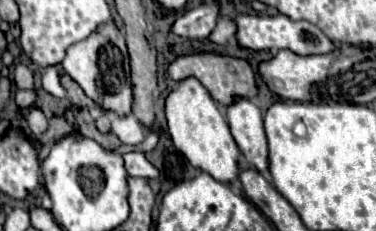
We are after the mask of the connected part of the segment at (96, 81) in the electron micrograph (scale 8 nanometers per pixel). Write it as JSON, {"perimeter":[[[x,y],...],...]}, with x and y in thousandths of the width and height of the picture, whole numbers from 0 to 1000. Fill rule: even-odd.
{"perimeter":[[[277,104],[250,130],[229,173],[191,190],[176,216],[176,242],[165,260],[165,294],[181,329],[191,329],[213,381],[239,416],[255,450],[277,459],[282,476],[298,476],[319,502],[346,494],[351,450],[351,372],[346,372],[346,260],[335,182],[319,156],[319,130],[298,130],[298,147],[282,130]]]}

